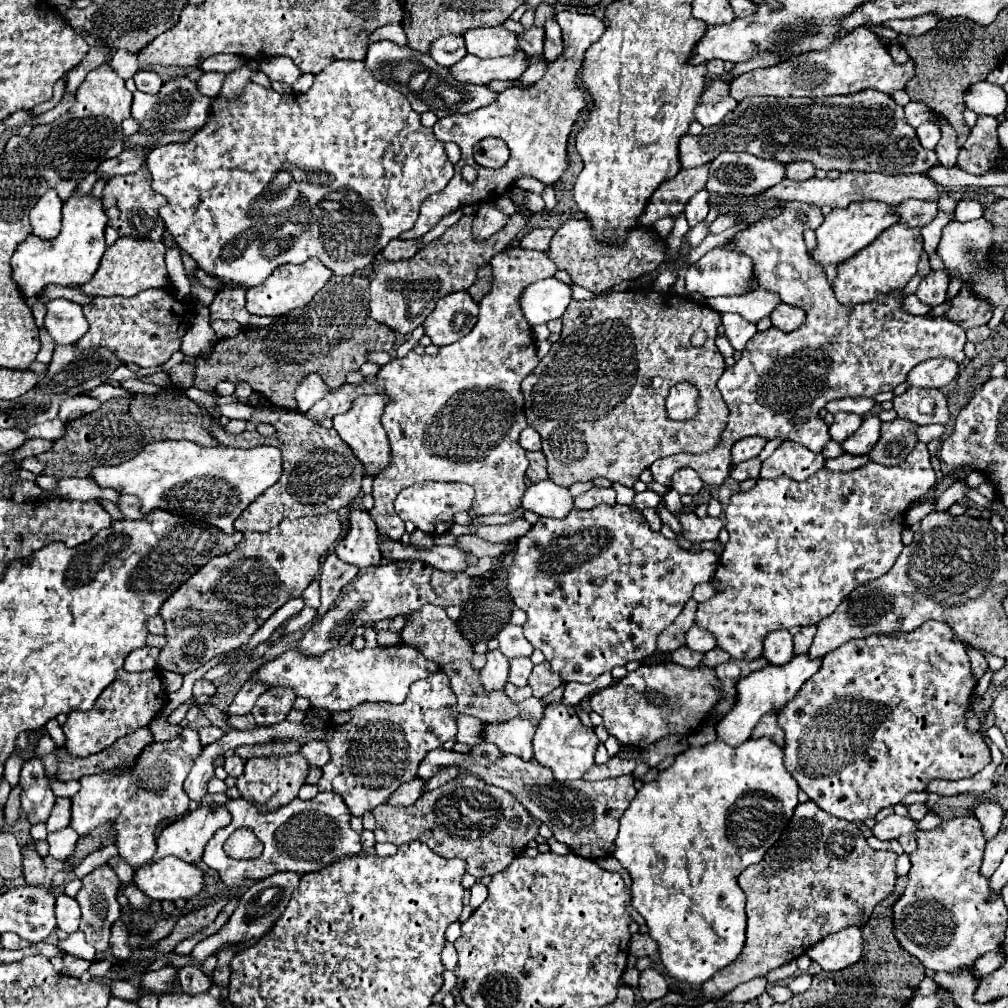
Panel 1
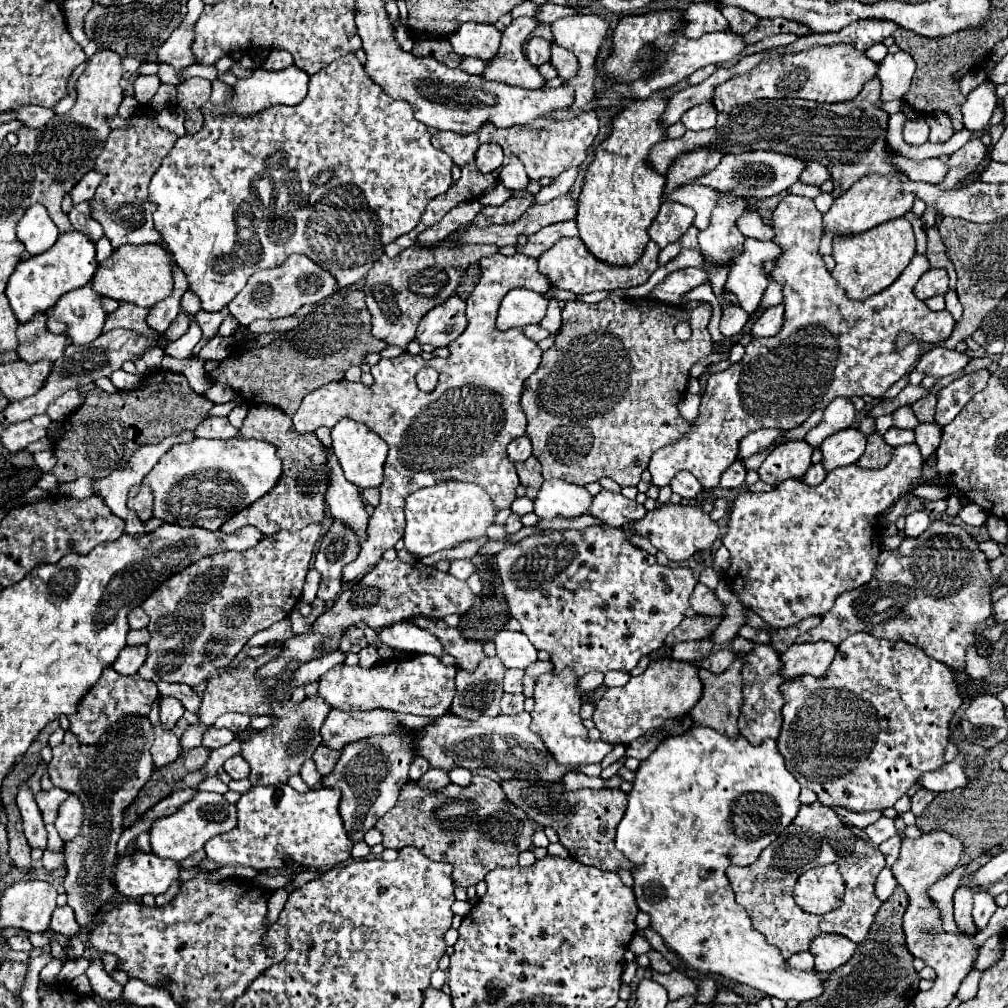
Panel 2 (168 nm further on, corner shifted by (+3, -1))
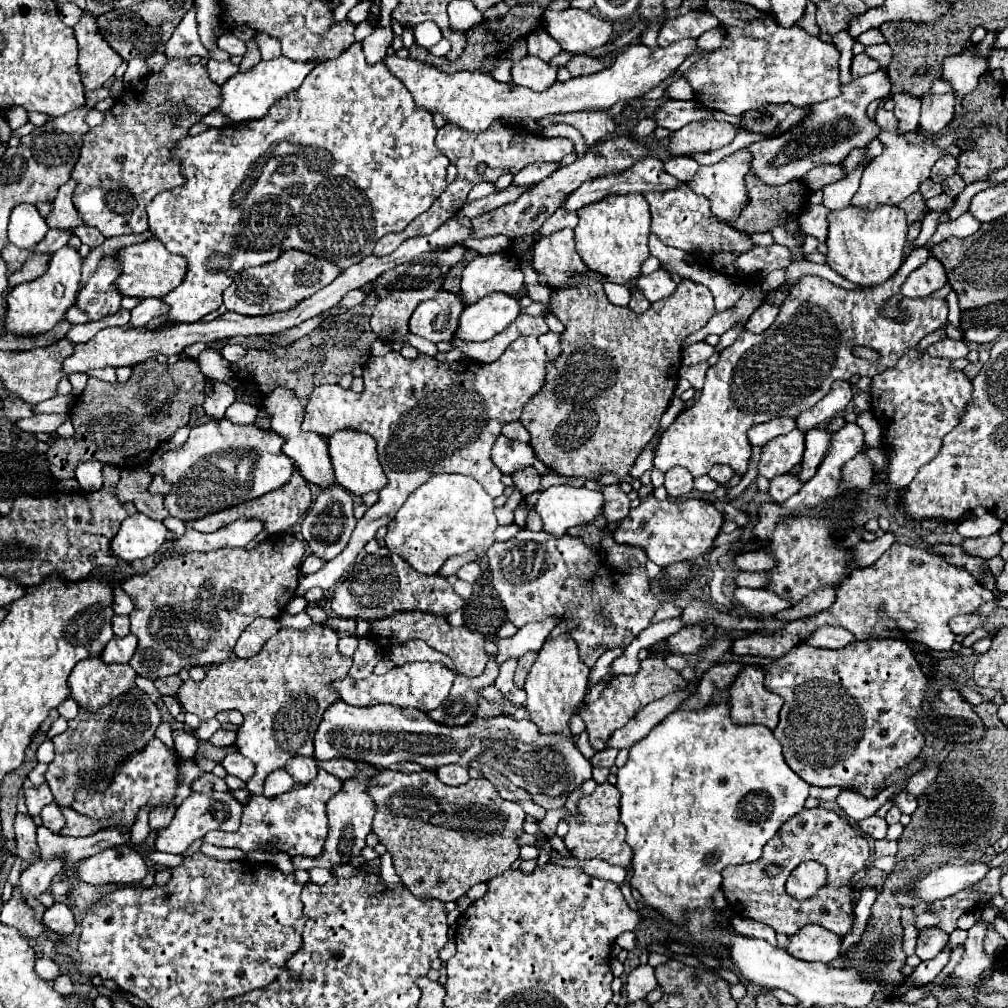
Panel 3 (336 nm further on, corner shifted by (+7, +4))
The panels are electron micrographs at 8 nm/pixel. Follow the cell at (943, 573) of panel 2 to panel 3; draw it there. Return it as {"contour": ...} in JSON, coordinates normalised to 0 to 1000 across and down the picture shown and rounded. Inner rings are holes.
{"contour":[[[890,538],[864,562],[848,563],[842,575],[830,583],[830,593],[822,605],[791,617],[791,623],[787,623],[787,617],[783,617],[767,631],[745,629],[735,633],[729,637],[727,645],[731,649],[773,653],[787,641],[799,637],[809,623],[832,621],[848,629],[850,635],[890,633],[898,637],[914,637],[926,645],[941,647],[947,637],[941,615],[951,609],[965,609],[973,599],[983,597],[985,593],[987,589],[969,579],[959,565],[941,560],[938,550],[928,550],[922,544],[908,544]]]}

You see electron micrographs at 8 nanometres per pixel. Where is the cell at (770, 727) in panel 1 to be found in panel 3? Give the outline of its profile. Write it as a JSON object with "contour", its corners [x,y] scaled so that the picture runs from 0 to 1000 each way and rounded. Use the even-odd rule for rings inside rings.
{"contour":[[[741,659],[729,671],[725,688],[725,712],[729,718],[757,718],[763,724],[771,722],[777,692],[757,681],[761,665]]]}

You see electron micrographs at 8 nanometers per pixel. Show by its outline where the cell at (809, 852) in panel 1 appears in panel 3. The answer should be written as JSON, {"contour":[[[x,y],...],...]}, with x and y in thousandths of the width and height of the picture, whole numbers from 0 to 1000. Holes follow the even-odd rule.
{"contour":[[[799,802],[775,819],[775,823],[761,835],[753,853],[735,859],[721,859],[717,863],[715,883],[729,909],[757,915],[771,927],[789,929],[797,919],[811,917],[828,925],[830,929],[840,929],[846,925],[848,917],[848,895],[844,893],[848,881],[844,871],[858,863],[862,847],[860,831],[846,823],[826,804]],[[799,853],[809,853],[820,859],[820,877],[803,893],[787,893],[779,885],[779,875],[783,867]]]}

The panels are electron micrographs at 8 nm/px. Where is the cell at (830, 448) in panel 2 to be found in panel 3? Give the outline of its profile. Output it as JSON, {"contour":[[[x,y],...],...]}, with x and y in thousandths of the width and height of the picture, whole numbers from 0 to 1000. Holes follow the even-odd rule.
{"contour":[[[807,425],[799,431],[799,452],[797,452],[797,464],[793,468],[795,476],[801,478],[805,472],[809,472],[814,456],[818,454],[822,440],[824,440],[826,429],[820,425]]]}

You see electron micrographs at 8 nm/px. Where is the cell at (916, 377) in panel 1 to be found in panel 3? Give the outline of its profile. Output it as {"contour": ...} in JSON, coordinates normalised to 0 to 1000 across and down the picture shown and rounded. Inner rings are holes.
{"contour":[[[938,335],[930,341],[924,341],[920,345],[920,351],[922,353],[928,353],[928,355],[941,355],[941,357],[947,357],[947,355],[957,355],[959,353],[959,343],[955,337],[943,337],[943,335]]]}

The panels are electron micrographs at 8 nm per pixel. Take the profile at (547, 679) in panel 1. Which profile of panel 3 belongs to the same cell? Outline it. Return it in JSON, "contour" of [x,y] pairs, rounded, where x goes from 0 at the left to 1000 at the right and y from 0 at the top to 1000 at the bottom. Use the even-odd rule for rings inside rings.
{"contour":[[[523,647],[521,651],[517,651],[515,661],[513,661],[513,667],[511,667],[511,681],[513,681],[513,683],[519,683],[519,681],[521,681],[523,667],[527,665],[527,661],[529,661],[531,655],[533,655],[533,647]]]}

